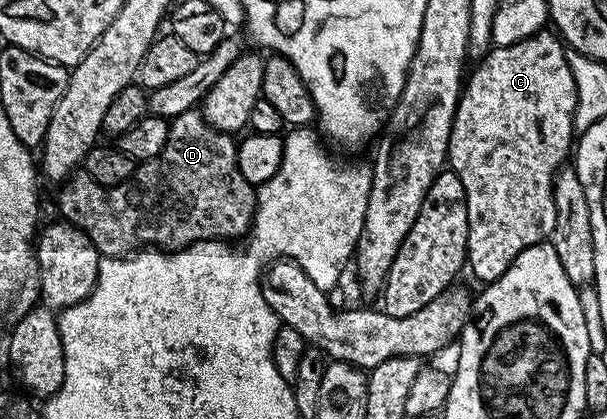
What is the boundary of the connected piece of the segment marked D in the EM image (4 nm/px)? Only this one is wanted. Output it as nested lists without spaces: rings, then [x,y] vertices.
[[[198,109],[187,110],[184,114],[178,115],[176,118],[170,119],[169,129],[167,131],[167,143],[156,158],[149,159],[148,162],[140,162],[135,167],[135,176],[120,186],[102,186],[97,184],[85,172],[79,172],[74,175],[62,187],[63,190],[59,194],[59,214],[64,219],[71,222],[77,228],[83,230],[86,236],[92,240],[93,244],[99,250],[103,258],[125,258],[144,248],[158,248],[164,252],[174,252],[176,250],[184,250],[187,246],[192,246],[195,242],[214,242],[216,240],[235,240],[231,238],[242,239],[244,235],[250,231],[251,222],[255,218],[255,196],[256,187],[251,186],[245,177],[241,176],[238,168],[239,164],[239,148],[236,139],[230,134],[223,134],[220,130],[214,130],[212,126],[206,122],[202,113]]]

